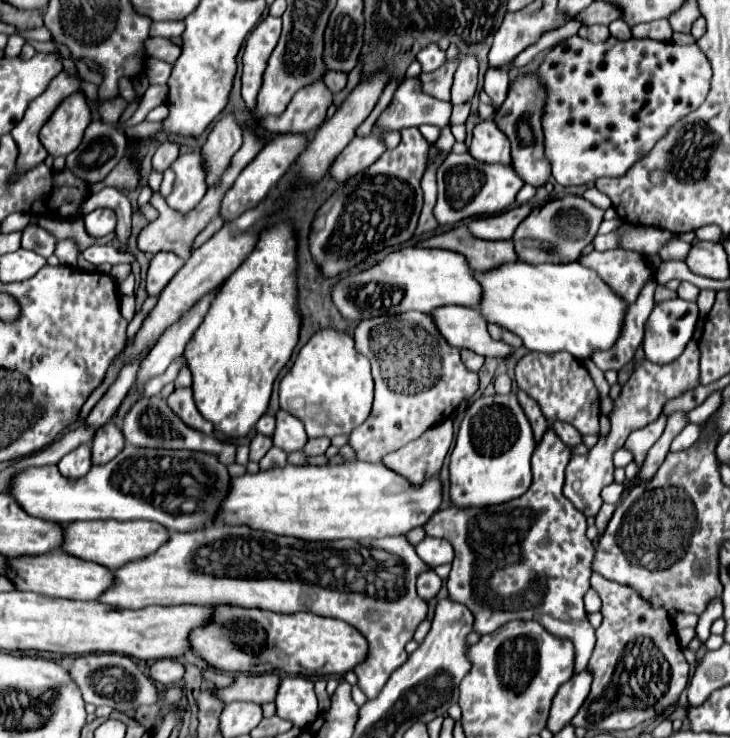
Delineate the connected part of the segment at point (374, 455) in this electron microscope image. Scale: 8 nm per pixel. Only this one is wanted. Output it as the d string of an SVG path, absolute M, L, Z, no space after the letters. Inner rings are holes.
M408 311L400 315L384 315L376 319L366 319L358 323L354 331L356 349L366 355L372 363L372 377L376 383L374 393L374 407L368 419L350 433L350 445L354 447L360 461L380 463L386 453L392 453L406 443L418 439L426 429L440 423L444 417L450 417L452 411L460 405L462 399L470 399L478 389L478 375L468 371L460 361L460 351L450 347L438 329L434 327L432 319L420 311Z

